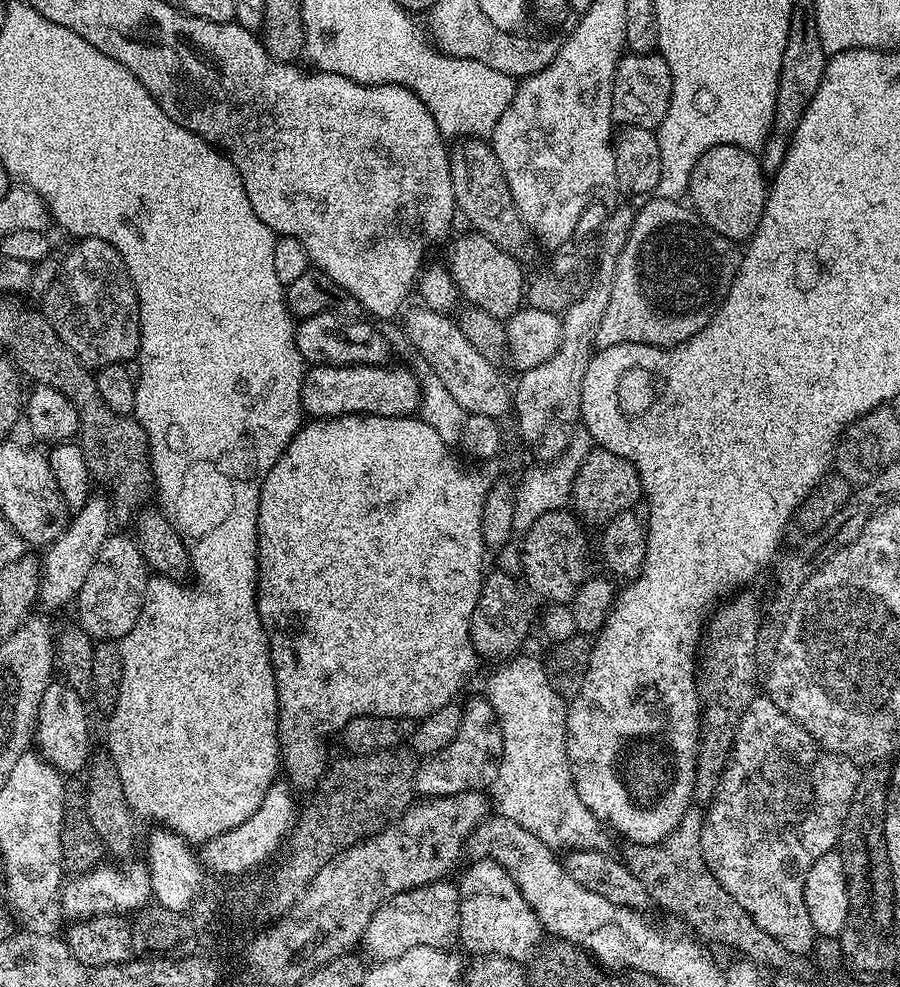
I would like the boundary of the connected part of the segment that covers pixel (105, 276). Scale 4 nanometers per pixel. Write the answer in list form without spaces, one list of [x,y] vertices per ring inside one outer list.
[[[93,236],[80,238],[63,257],[60,272],[42,299],[44,317],[54,326],[58,338],[72,351],[89,370],[99,370],[111,364],[127,365],[140,354],[140,303],[136,287],[132,285],[126,262],[110,242]]]

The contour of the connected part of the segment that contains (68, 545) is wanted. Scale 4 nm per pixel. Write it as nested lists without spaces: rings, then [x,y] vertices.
[[[100,495],[89,496],[82,507],[75,509],[62,535],[53,544],[47,545],[45,552],[48,553],[42,556],[40,569],[38,600],[41,605],[44,603],[48,608],[60,608],[63,604],[71,605],[82,590],[82,582],[86,582],[86,574],[90,574],[90,566],[94,566],[98,550],[102,550],[102,542],[106,542],[106,538],[113,531],[113,509],[110,507],[109,497]]]

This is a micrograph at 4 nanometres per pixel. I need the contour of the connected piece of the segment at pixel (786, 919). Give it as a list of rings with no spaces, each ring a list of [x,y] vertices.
[[[758,694],[738,722],[728,763],[716,785],[716,795],[707,805],[701,831],[706,865],[754,922],[794,954],[809,955],[816,944],[814,922],[806,911],[806,874],[822,854],[839,845],[842,822],[854,802],[860,773],[857,764],[823,748],[790,714],[778,710],[767,694]]]

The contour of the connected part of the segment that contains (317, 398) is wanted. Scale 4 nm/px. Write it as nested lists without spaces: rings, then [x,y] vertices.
[[[317,364],[304,374],[300,401],[312,418],[329,416],[412,416],[420,411],[420,379],[411,367],[378,364]]]

